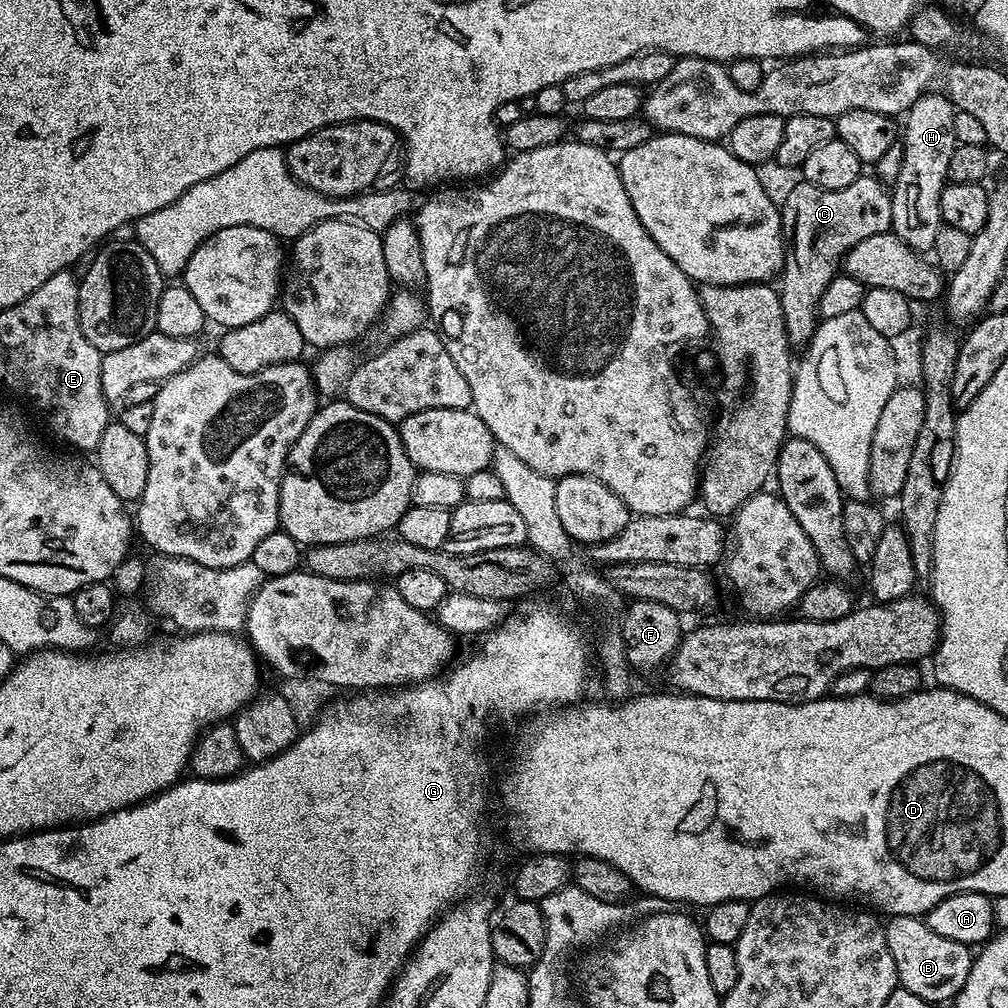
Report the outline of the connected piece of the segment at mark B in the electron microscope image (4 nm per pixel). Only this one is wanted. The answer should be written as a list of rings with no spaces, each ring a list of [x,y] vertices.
[[[918,916],[891,917],[884,924],[884,933],[886,946],[890,946],[890,958],[894,958],[899,987],[910,990],[910,994],[918,994],[918,998],[928,1001],[932,1006],[943,1000],[951,1001],[960,993],[974,959],[973,949],[969,945],[941,938]]]

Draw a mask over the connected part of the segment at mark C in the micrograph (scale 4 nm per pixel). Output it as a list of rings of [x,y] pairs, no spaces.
[[[861,174],[846,190],[822,190],[813,184],[797,182],[784,204],[782,200],[780,223],[786,245],[786,259],[778,283],[784,329],[789,345],[804,346],[816,332],[822,290],[838,275],[844,255],[858,246],[862,238],[891,229],[892,197],[889,189],[872,174]]]

